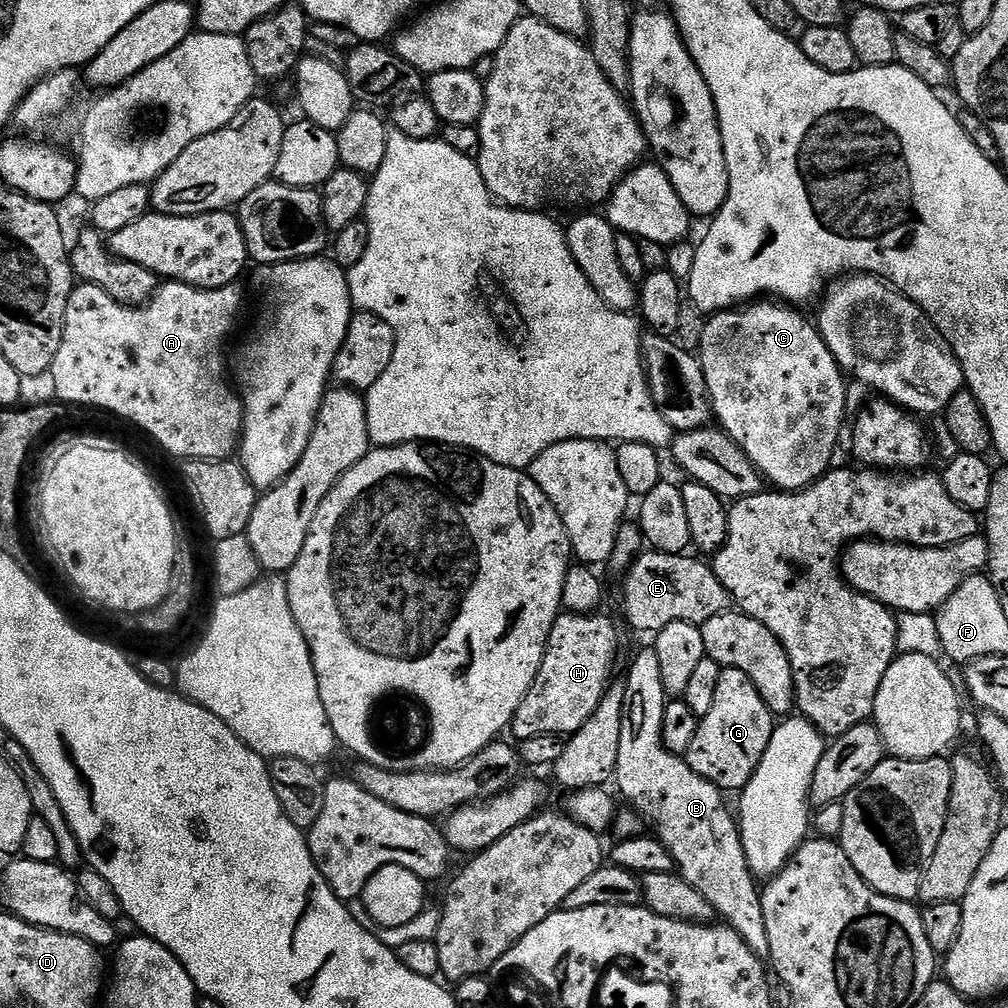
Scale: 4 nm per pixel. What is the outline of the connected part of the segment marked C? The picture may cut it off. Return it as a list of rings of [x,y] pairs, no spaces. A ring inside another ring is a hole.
[[[752,302],[709,315],[698,353],[715,423],[754,462],[773,489],[786,492],[809,488],[833,467],[832,455],[840,444],[844,411],[850,408],[849,385],[844,384],[846,376],[840,363],[830,354],[819,327],[796,312],[784,302]]]

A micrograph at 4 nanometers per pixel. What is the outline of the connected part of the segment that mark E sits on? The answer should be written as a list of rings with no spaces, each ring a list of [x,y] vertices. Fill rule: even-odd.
[[[645,550],[636,557],[623,580],[624,616],[636,632],[655,634],[674,622],[705,624],[710,618],[727,612],[730,608],[726,586],[718,582],[711,563],[692,554],[675,556]]]

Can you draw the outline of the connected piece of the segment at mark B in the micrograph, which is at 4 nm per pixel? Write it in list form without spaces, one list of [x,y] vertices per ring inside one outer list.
[[[655,647],[644,648],[632,660],[628,668],[628,680],[624,690],[624,721],[622,738],[618,742],[618,762],[614,779],[620,787],[619,795],[629,800],[631,807],[645,821],[652,823],[651,831],[660,845],[672,855],[675,871],[714,906],[717,917],[725,916],[727,927],[734,929],[754,950],[757,956],[764,958],[768,954],[766,938],[766,918],[762,914],[762,902],[758,891],[757,877],[752,875],[746,862],[746,850],[740,841],[737,817],[728,809],[725,793],[711,784],[706,778],[690,770],[687,759],[675,756],[664,744],[664,705],[666,697],[662,686],[662,669],[658,666],[658,654]]]

